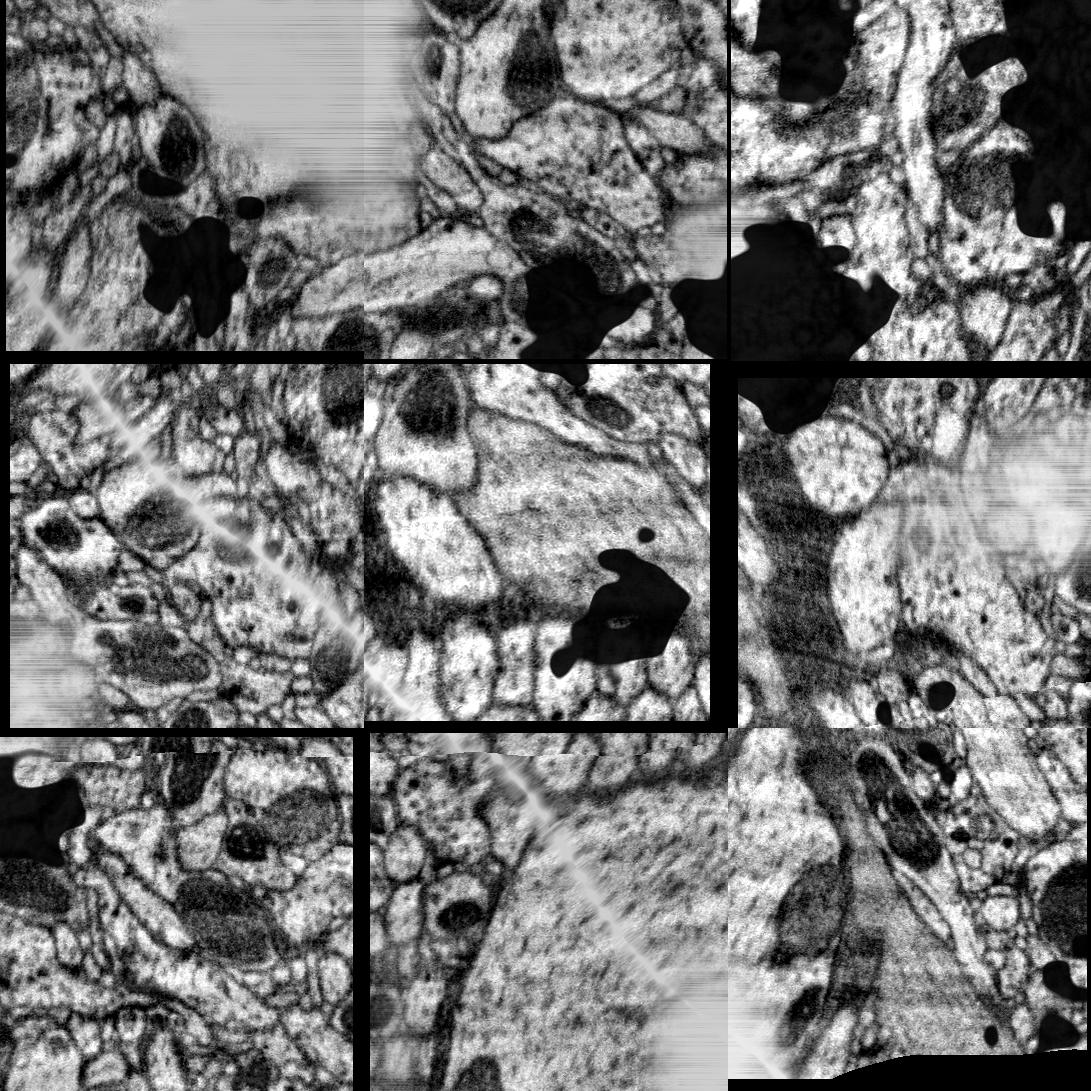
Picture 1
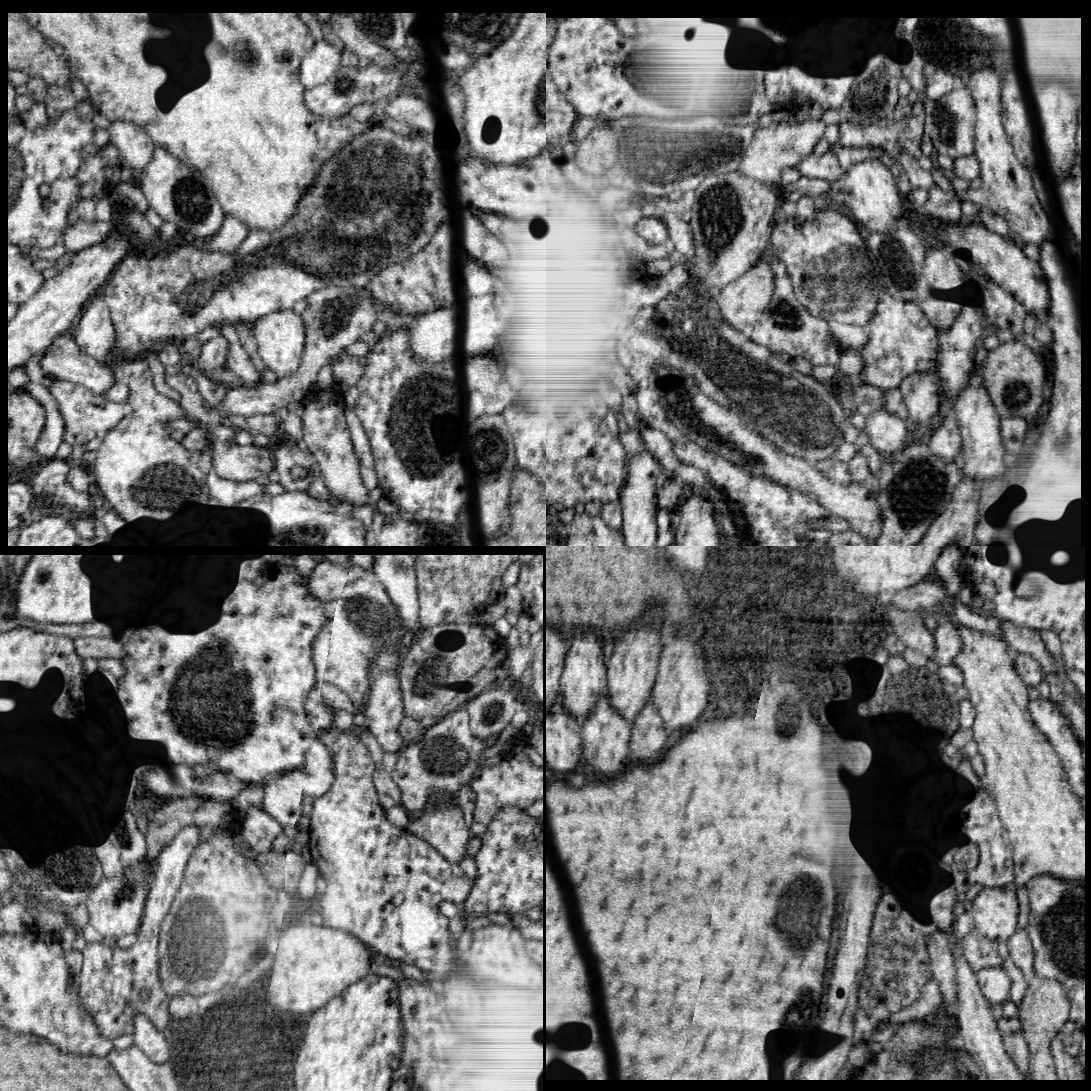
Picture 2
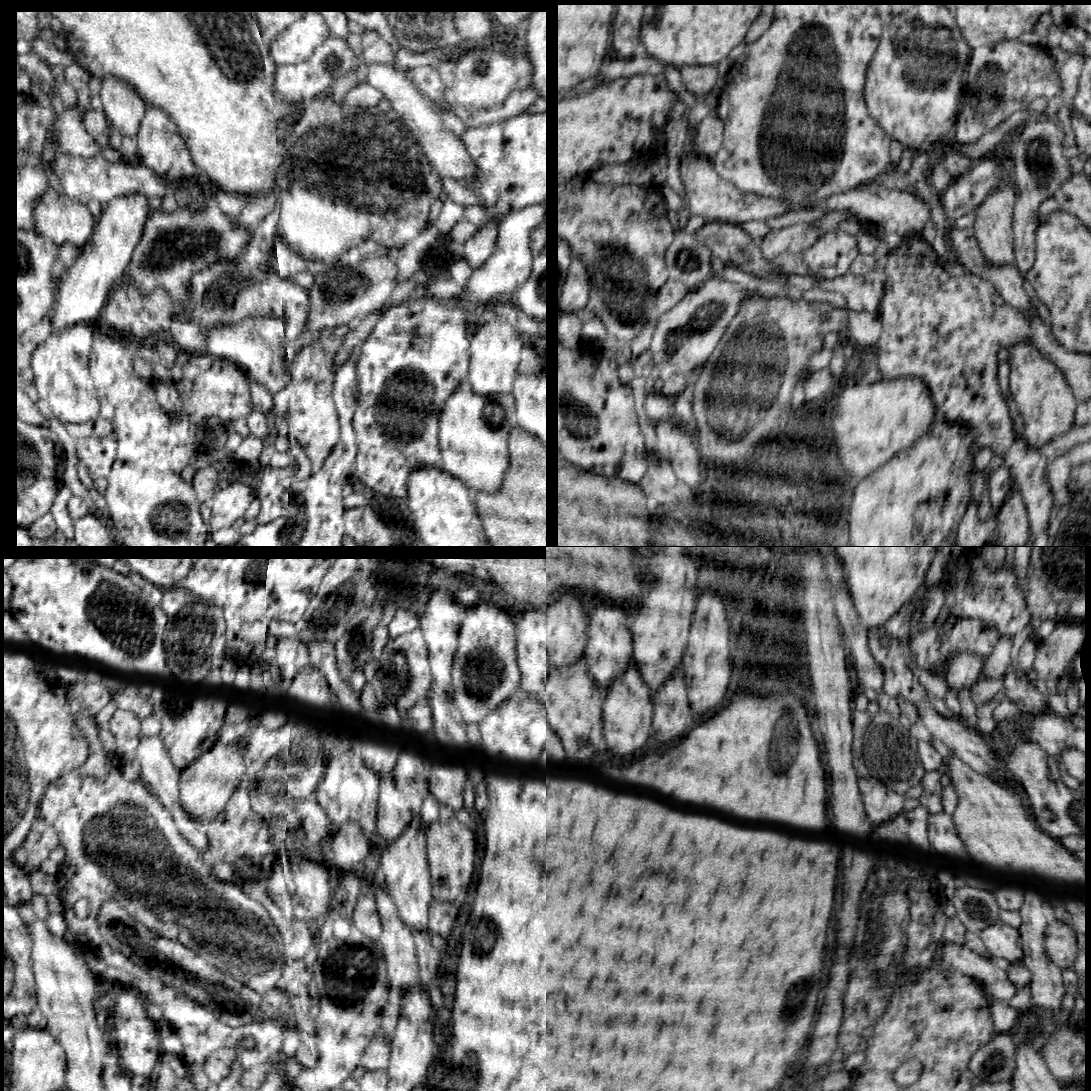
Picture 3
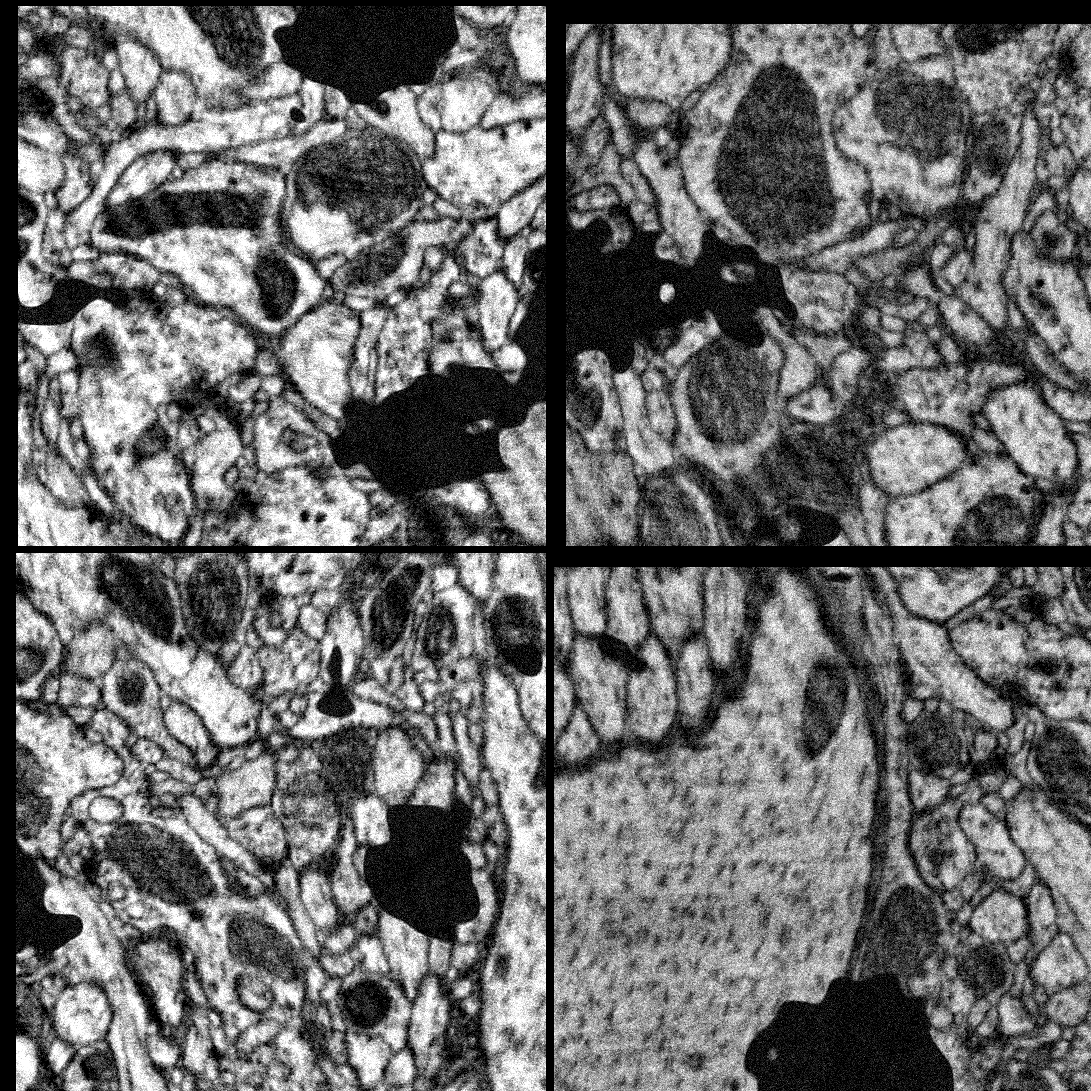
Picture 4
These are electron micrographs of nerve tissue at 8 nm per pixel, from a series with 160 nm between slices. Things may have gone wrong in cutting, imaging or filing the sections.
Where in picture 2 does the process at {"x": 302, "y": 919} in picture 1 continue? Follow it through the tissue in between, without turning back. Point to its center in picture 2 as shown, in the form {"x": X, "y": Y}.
{"x": 903, "y": 342}

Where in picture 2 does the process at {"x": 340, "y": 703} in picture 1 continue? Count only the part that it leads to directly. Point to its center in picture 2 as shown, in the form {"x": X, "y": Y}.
{"x": 896, "y": 139}

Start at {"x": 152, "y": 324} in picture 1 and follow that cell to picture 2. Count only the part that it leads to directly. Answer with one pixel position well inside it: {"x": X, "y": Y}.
{"x": 381, "y": 201}

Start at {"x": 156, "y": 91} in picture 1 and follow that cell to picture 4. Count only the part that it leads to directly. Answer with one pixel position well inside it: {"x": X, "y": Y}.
{"x": 141, "y": 68}

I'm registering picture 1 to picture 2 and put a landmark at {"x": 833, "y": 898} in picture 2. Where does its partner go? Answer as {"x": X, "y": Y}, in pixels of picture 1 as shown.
{"x": 849, "y": 889}

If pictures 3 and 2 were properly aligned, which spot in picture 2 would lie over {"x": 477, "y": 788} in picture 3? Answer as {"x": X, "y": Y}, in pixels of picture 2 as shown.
{"x": 1039, "y": 313}

